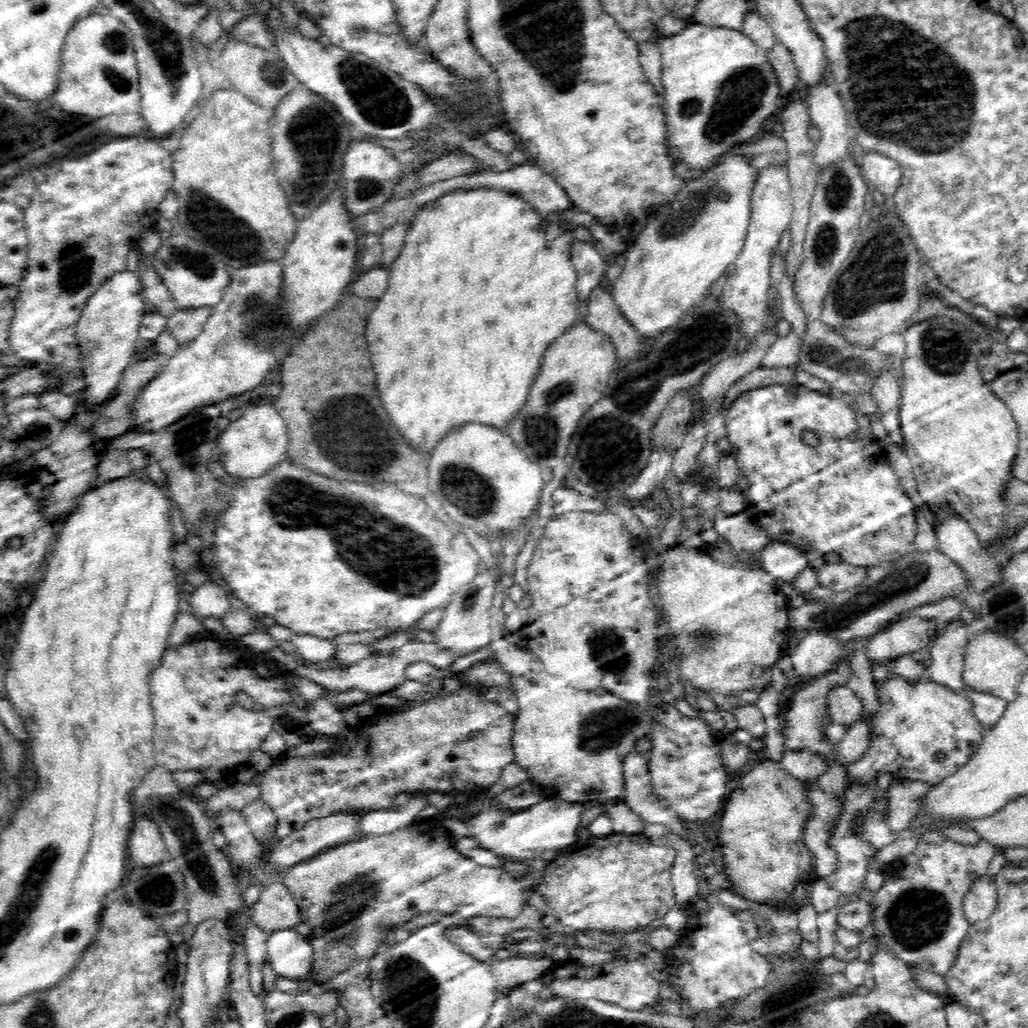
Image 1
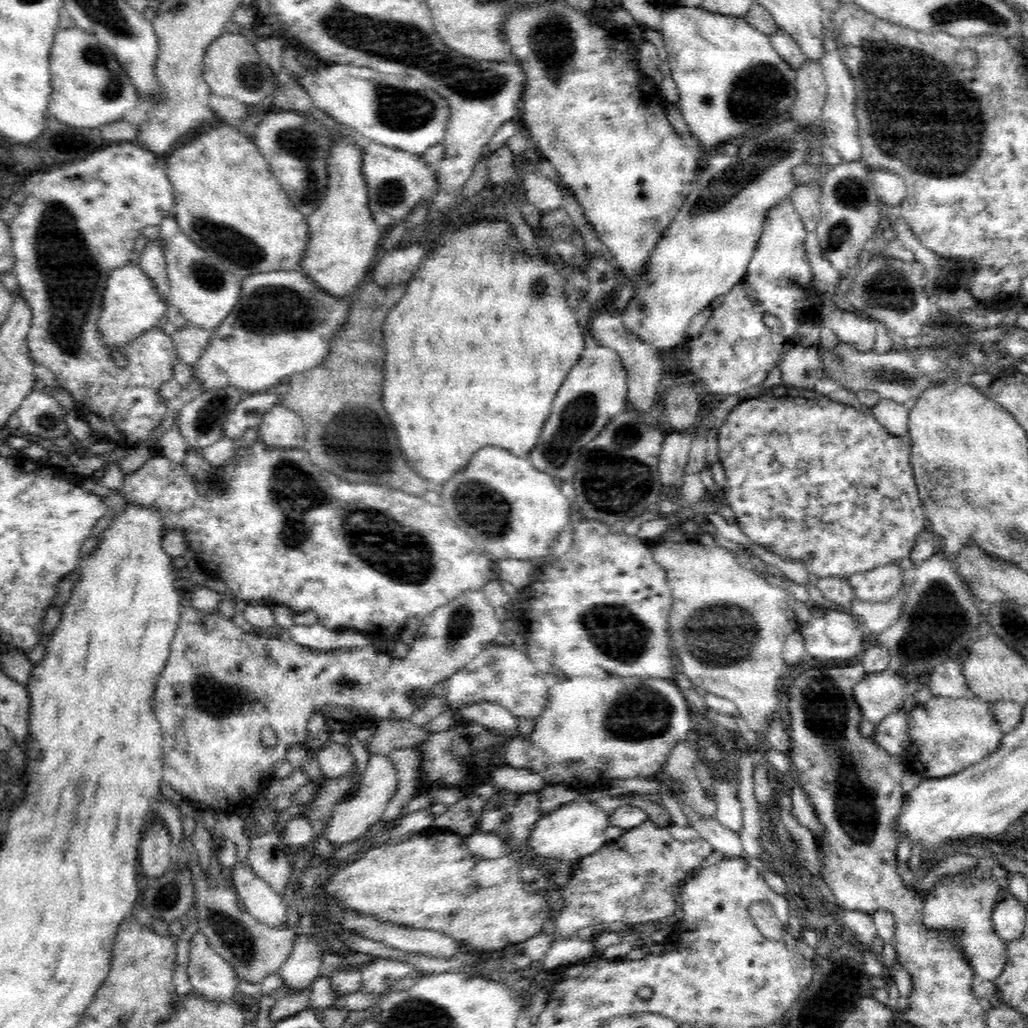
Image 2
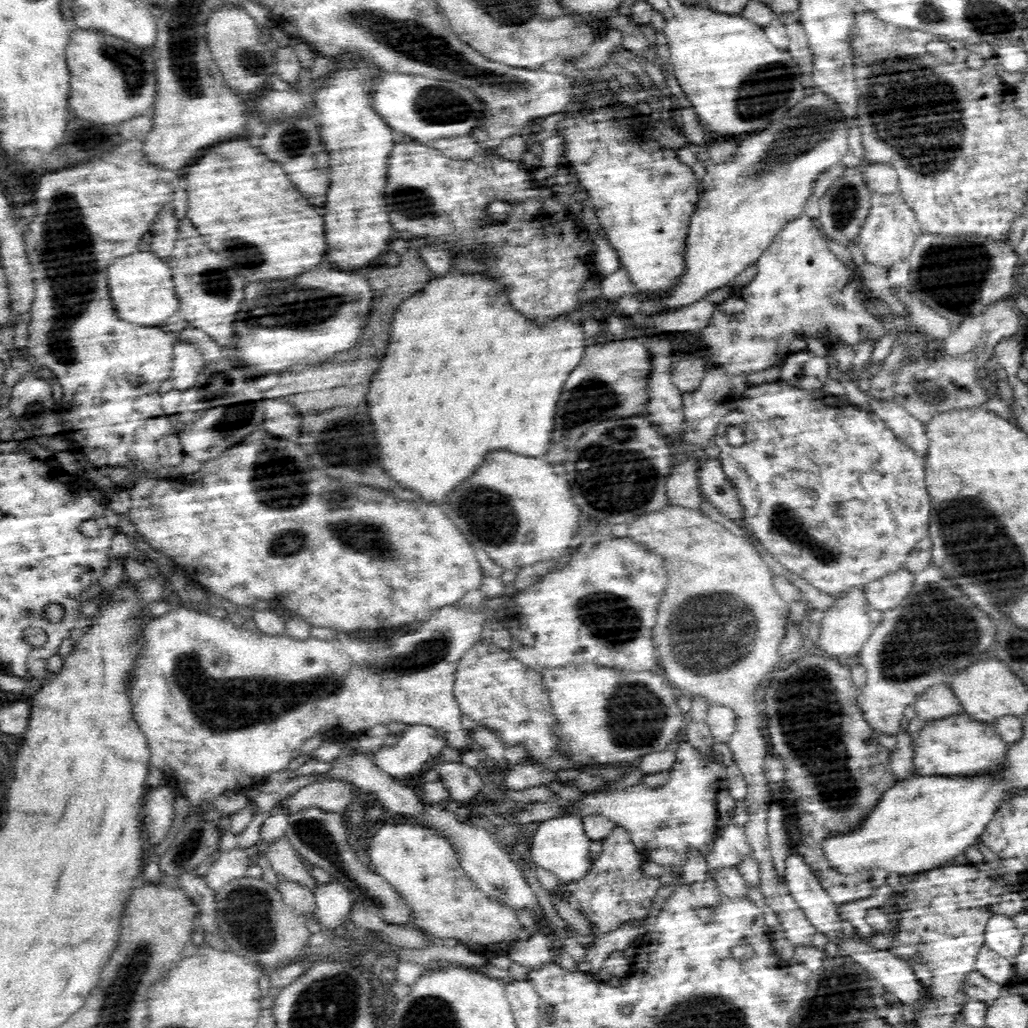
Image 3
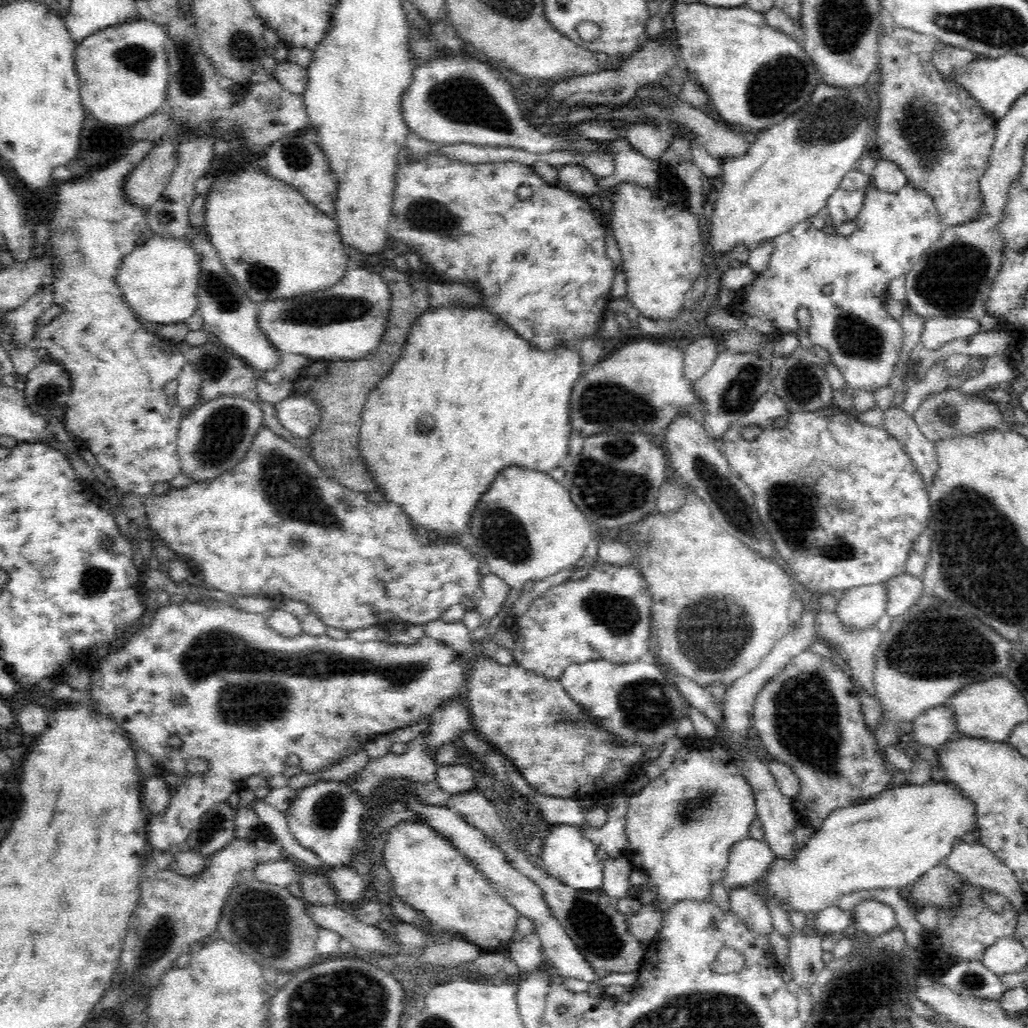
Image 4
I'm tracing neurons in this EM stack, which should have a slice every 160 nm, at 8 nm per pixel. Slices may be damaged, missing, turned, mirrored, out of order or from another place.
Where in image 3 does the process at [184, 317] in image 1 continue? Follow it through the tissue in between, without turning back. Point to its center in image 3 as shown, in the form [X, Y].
[188, 364]

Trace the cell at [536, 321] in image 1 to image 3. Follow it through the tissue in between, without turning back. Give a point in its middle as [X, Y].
[464, 375]

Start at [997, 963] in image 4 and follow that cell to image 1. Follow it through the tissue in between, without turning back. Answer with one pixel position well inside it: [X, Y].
[979, 904]

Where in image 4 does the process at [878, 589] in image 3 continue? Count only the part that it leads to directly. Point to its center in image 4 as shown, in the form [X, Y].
[904, 591]

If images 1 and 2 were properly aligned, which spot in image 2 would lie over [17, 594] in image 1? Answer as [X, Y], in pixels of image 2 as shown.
[34, 589]

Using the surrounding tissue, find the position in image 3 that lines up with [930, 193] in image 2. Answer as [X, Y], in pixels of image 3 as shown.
[921, 187]

